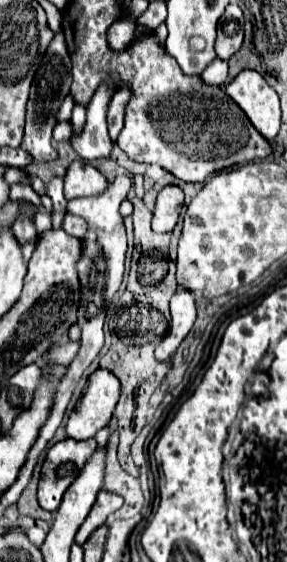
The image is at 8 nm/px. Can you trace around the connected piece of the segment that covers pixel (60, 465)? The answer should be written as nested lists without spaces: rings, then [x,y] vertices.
[[[64,439],[50,447],[40,471],[38,485],[38,503],[42,509],[58,509],[64,491],[70,487],[70,483],[78,475],[78,469],[82,469],[86,457],[90,457],[96,447],[98,443],[94,439]]]

